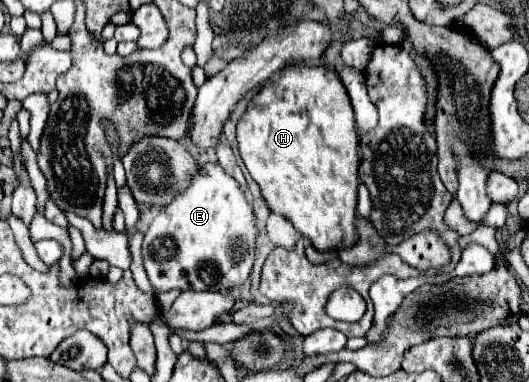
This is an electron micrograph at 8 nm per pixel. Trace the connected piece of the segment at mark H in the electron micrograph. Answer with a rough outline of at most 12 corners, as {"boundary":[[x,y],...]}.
{"boundary":[[293,66],[237,124],[271,212],[357,242],[359,138],[335,72]]}

